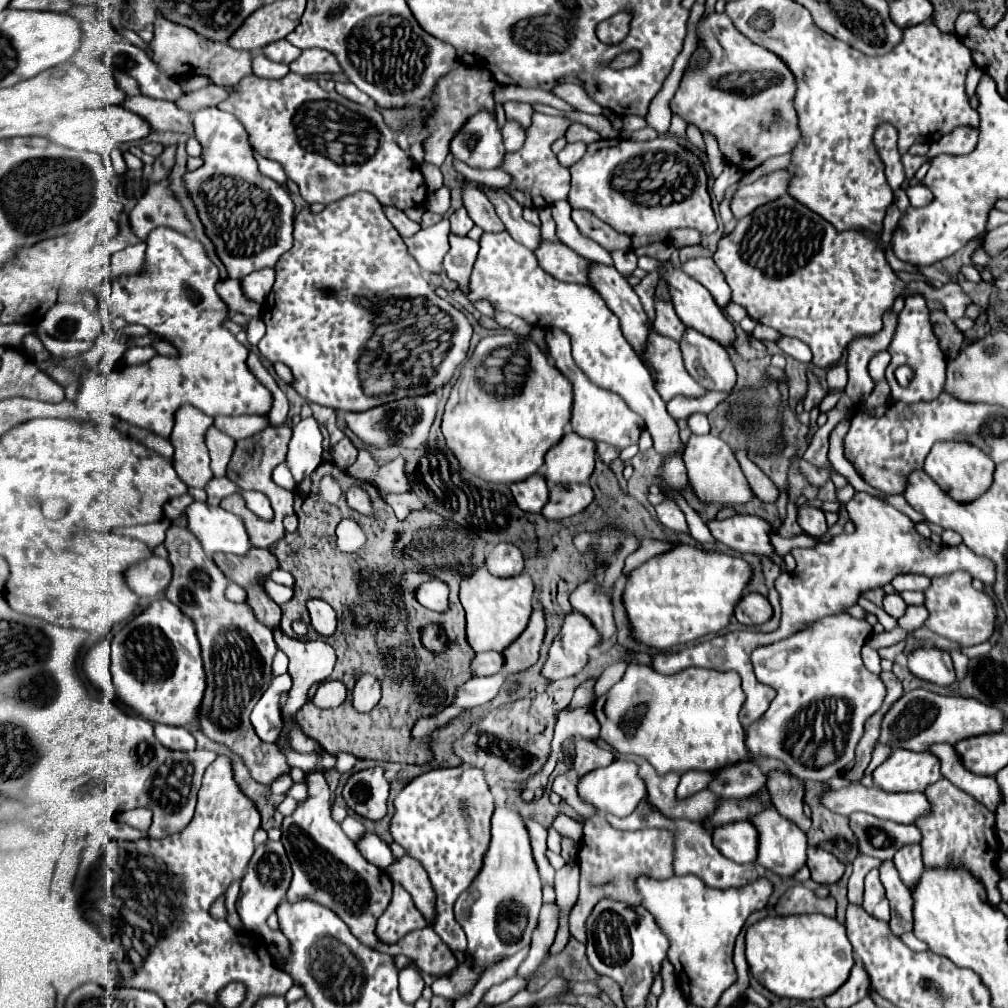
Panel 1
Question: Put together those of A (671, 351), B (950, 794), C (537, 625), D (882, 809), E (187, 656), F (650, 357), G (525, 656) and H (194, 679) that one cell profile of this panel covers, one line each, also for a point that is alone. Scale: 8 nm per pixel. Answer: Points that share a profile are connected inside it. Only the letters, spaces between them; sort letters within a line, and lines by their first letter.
A F
B
C G
D
E H

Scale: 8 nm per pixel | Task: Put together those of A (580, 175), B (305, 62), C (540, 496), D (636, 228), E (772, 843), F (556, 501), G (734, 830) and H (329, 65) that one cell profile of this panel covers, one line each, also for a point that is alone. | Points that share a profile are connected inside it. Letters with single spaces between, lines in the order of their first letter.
A D
B H
C
E
F
G

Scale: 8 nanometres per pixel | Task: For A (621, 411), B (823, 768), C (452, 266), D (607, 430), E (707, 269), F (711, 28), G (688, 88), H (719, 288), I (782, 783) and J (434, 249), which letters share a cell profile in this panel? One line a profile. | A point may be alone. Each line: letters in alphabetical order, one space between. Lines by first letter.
A D
B
C
E H
F G
I
J

